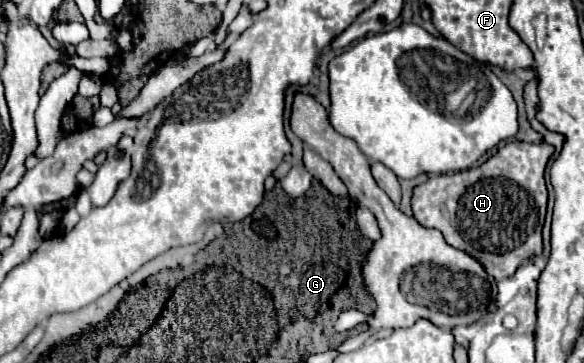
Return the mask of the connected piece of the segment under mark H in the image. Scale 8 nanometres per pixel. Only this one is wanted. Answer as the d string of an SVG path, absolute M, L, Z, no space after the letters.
M509 142L481 166L429 178L413 190L413 216L423 226L441 230L453 248L479 260L499 282L515 274L523 260L543 250L541 228L547 208L545 166L553 152L555 148L547 142Z

